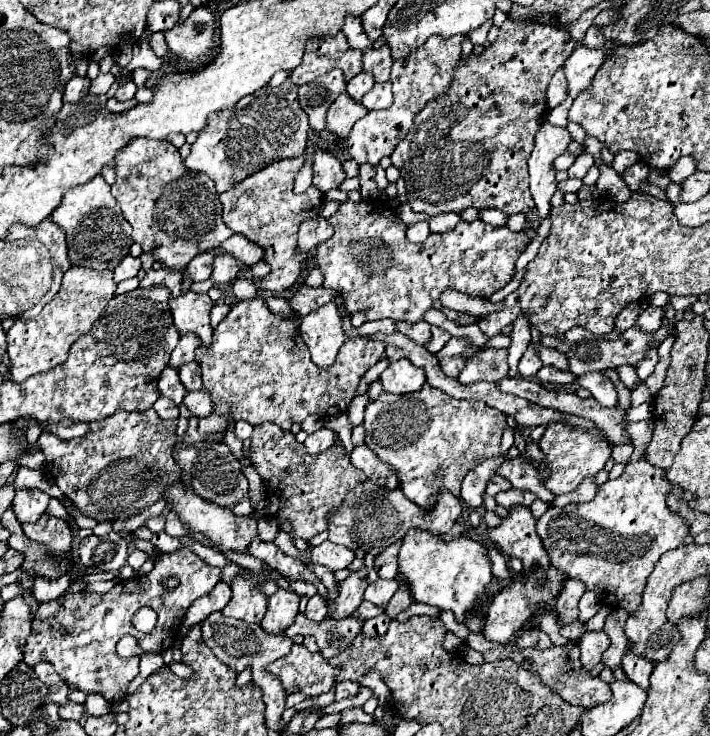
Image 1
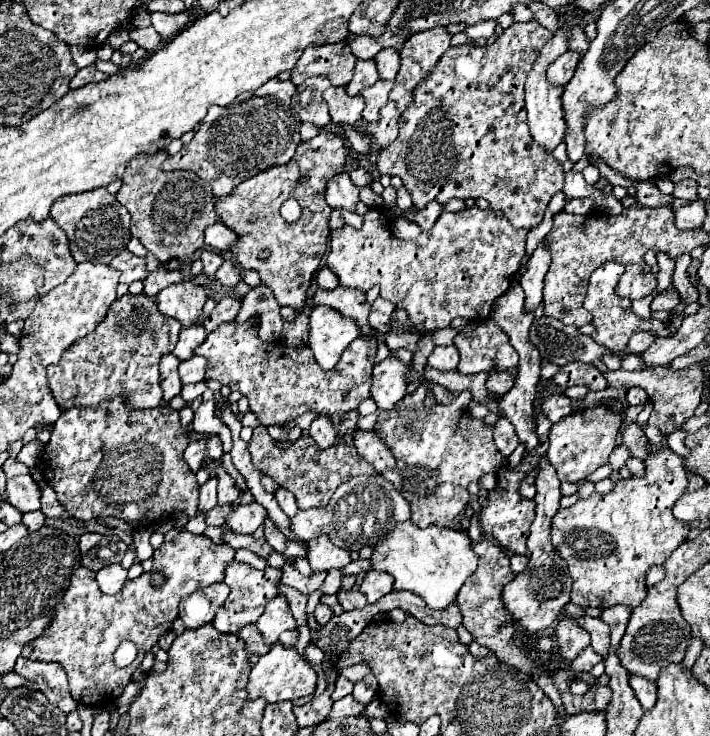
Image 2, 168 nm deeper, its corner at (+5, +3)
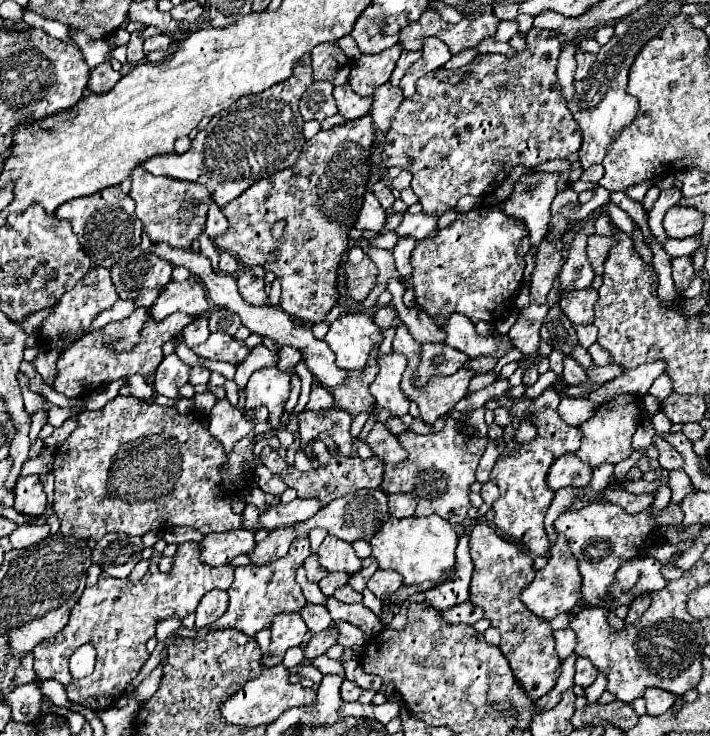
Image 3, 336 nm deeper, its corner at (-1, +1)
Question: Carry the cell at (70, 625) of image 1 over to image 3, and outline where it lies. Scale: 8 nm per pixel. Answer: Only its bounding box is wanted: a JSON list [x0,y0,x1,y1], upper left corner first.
[33,542,233,712]

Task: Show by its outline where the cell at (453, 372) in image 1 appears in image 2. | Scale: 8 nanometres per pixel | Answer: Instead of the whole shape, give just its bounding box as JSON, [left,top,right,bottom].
[429,346,459,370]

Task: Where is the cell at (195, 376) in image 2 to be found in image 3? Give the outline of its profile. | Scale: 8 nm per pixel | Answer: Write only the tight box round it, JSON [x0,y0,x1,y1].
[189,366,211,386]

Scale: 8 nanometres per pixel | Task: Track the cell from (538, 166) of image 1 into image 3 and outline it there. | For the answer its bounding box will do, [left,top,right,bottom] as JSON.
[557,44,577,100]

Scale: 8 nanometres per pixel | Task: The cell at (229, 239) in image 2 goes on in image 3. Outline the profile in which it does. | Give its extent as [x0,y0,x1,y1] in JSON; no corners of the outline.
[205,204,227,238]

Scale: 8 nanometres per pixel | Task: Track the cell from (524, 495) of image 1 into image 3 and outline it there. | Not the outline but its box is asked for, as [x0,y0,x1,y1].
[547,454,593,490]

